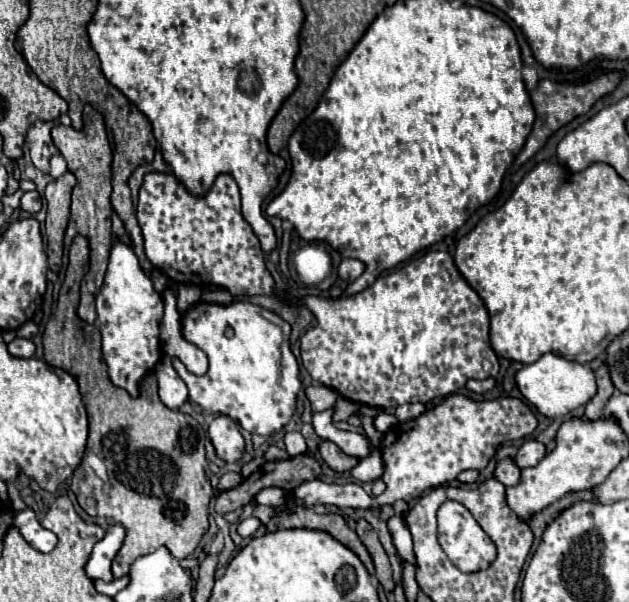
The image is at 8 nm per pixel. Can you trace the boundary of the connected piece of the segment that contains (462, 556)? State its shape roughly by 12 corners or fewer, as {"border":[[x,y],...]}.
{"border":[[458,501],[438,509],[438,541],[464,573],[496,559],[494,541]]}

